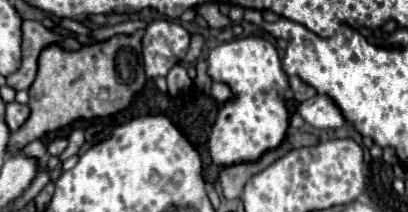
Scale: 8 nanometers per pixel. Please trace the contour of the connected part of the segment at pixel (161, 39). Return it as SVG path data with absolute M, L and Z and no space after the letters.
M153 21L143 35L143 61L149 79L165 77L171 67L183 61L191 35L177 23Z

